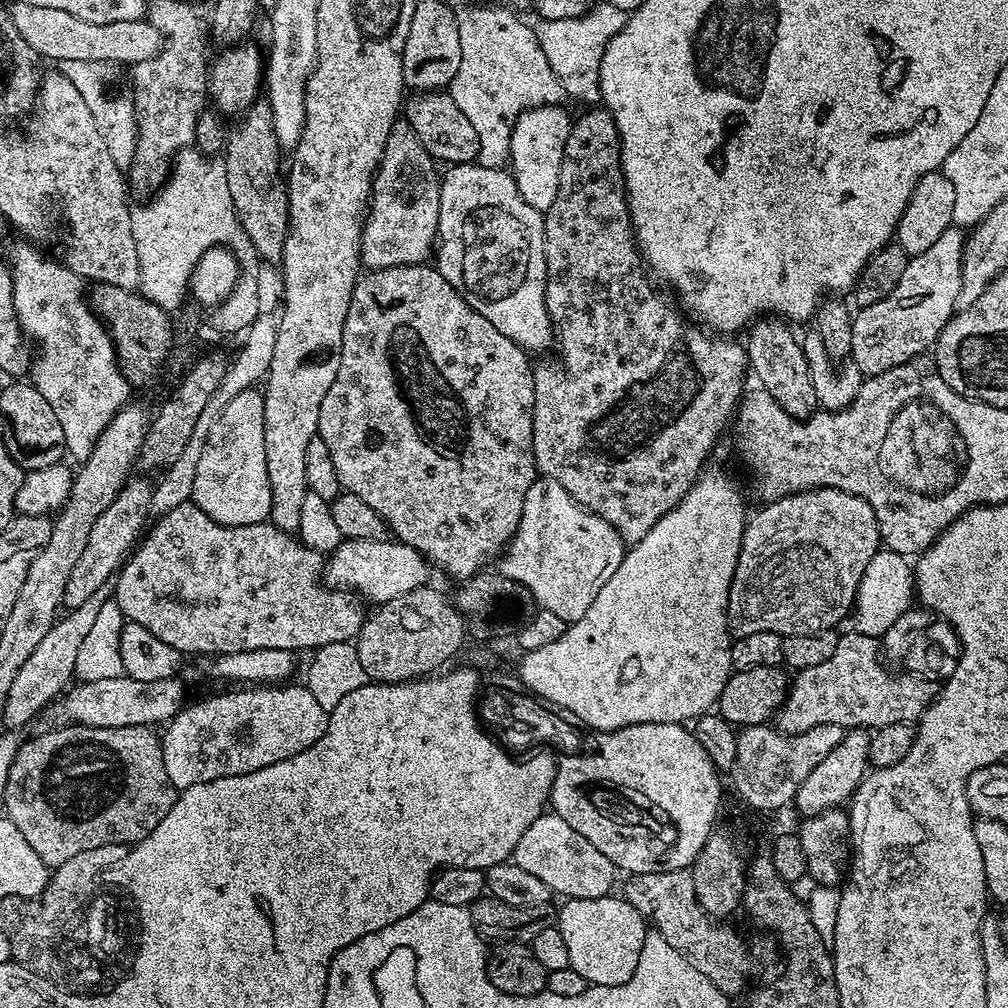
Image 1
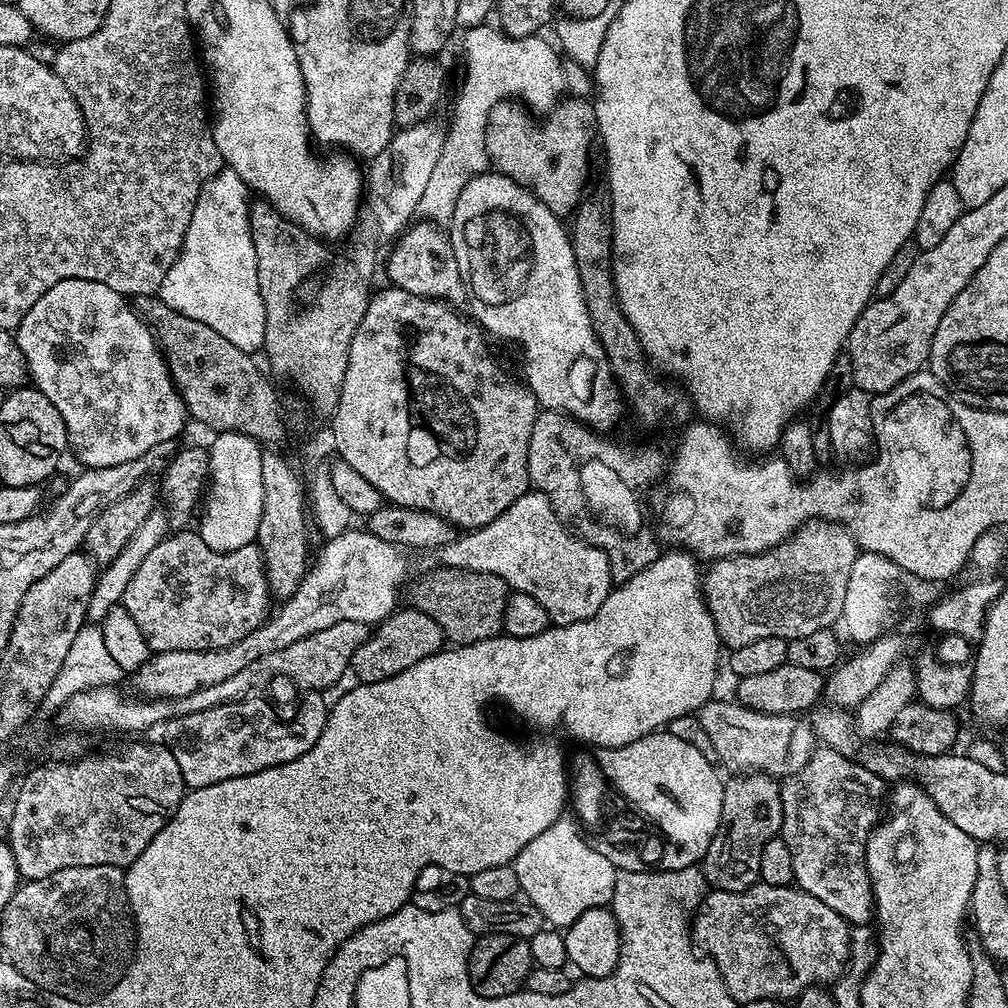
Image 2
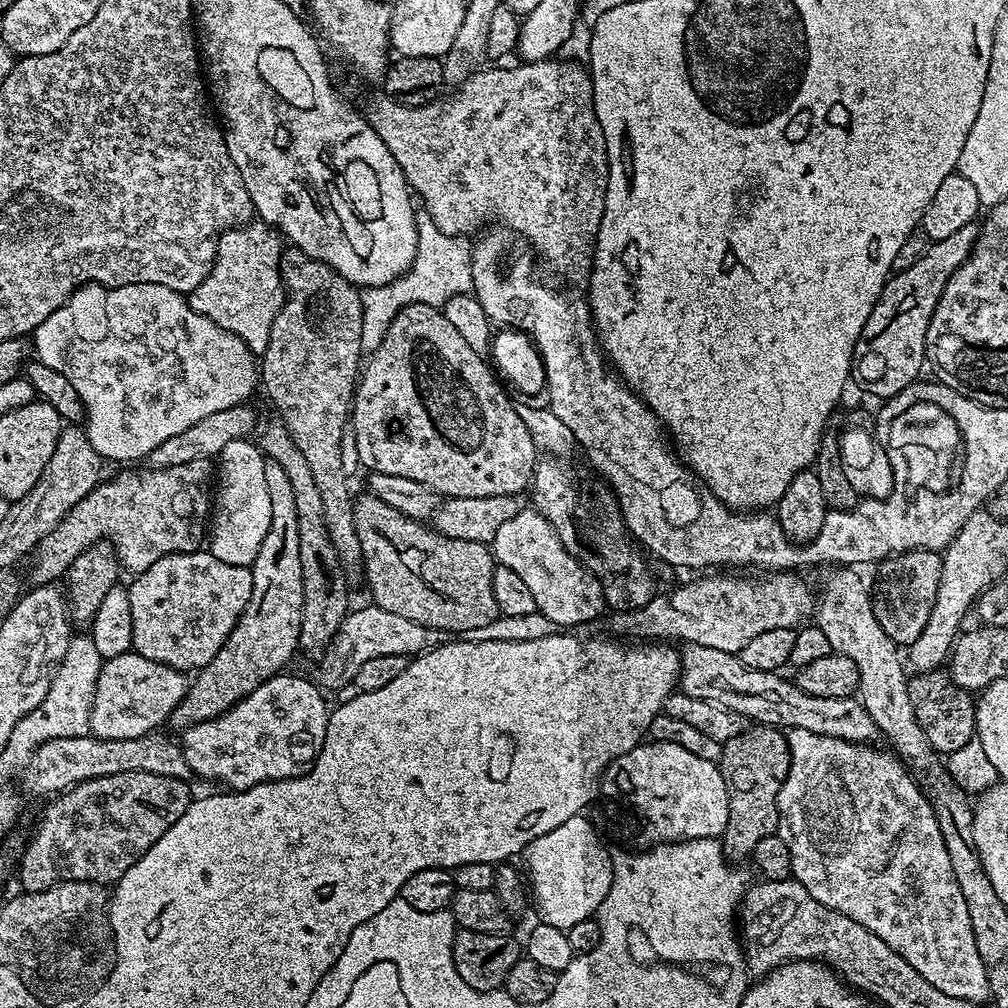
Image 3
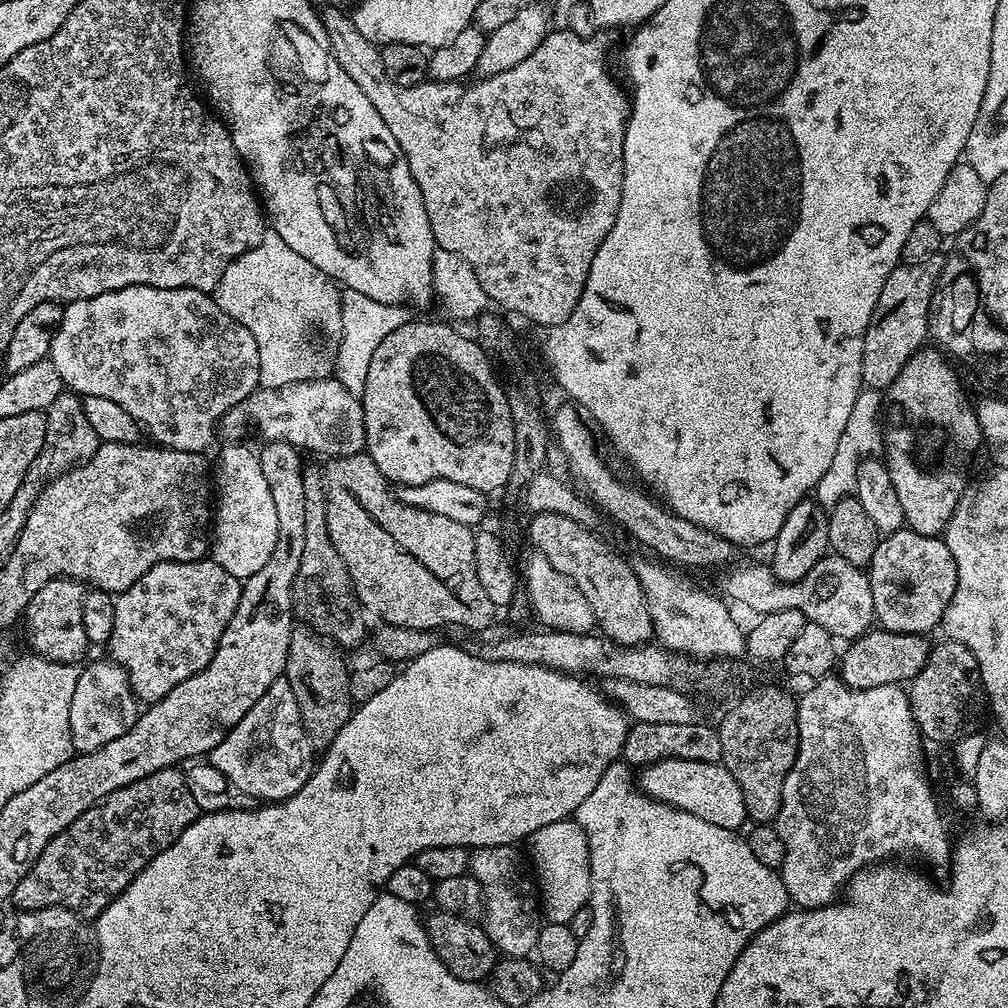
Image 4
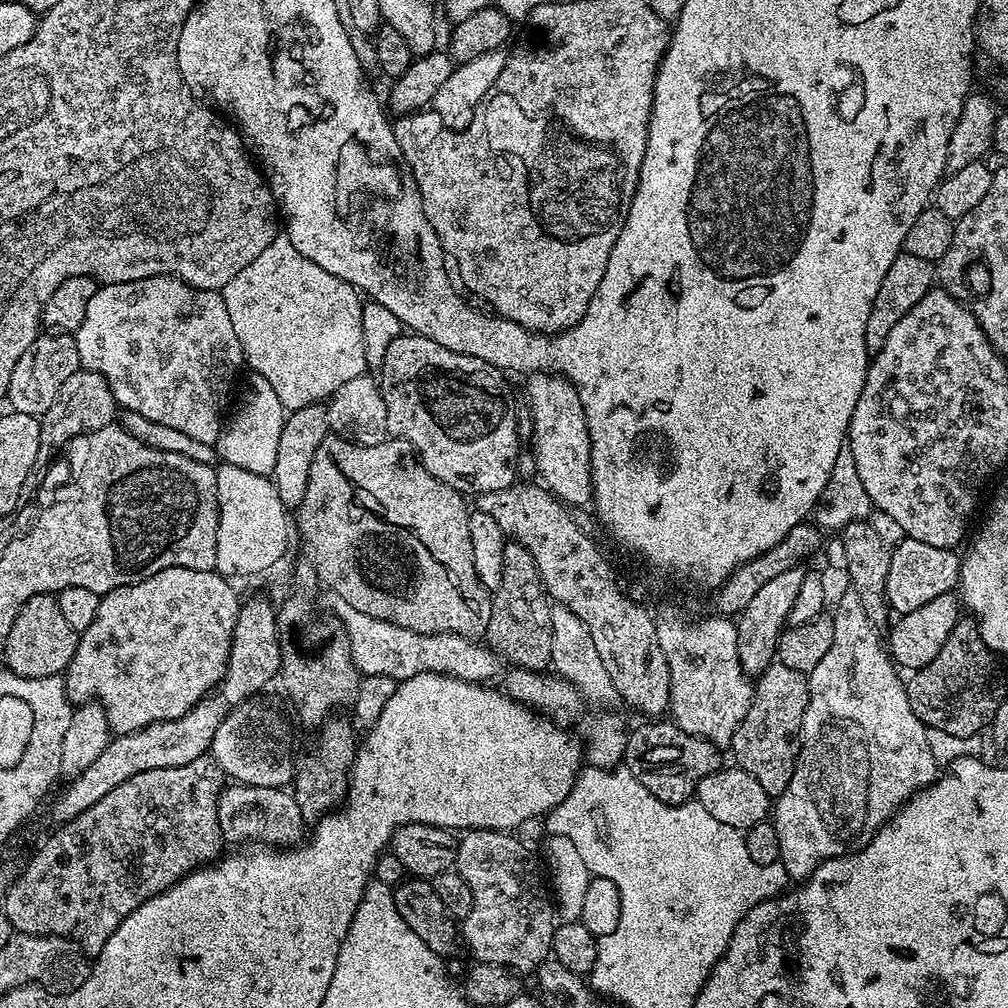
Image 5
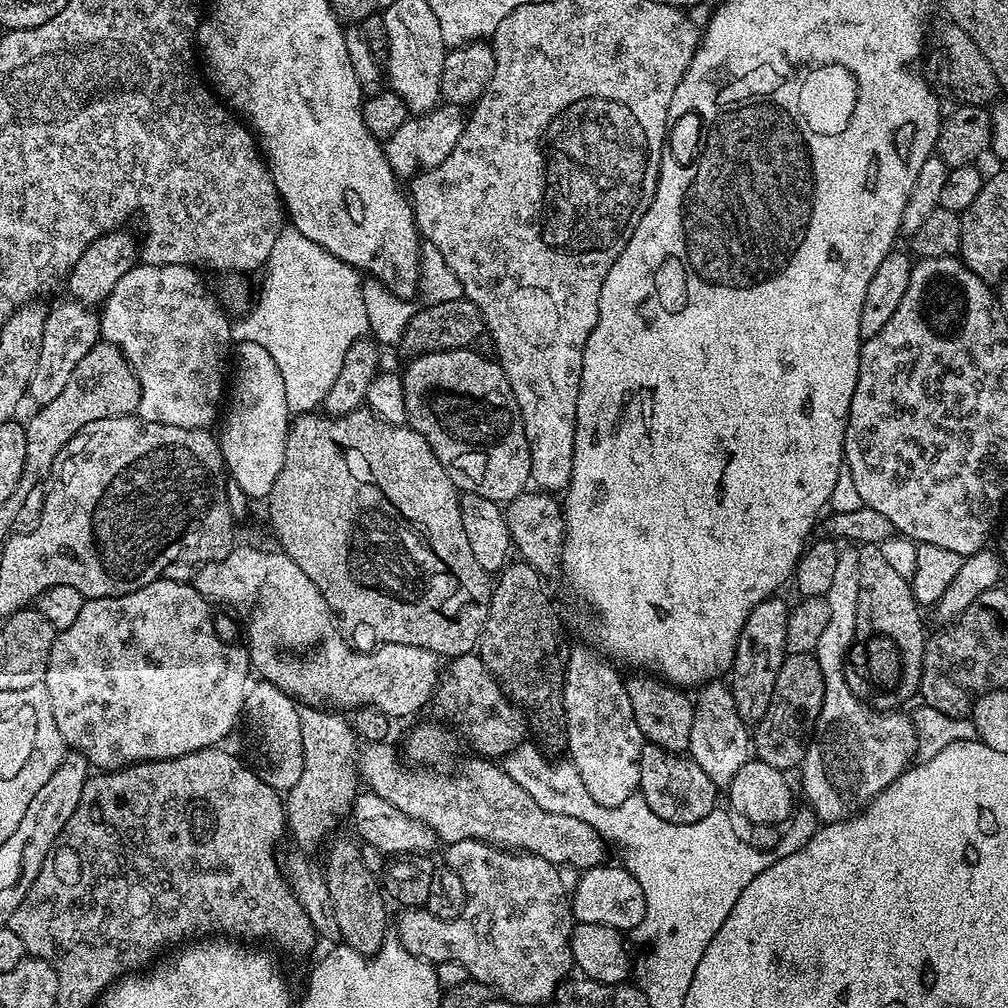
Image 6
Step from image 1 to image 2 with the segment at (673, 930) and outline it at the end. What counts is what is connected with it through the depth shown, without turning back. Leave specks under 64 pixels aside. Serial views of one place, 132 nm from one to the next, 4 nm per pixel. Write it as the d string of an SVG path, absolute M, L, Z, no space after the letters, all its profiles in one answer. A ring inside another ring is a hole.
M758 882L741 892L709 891L704 899L700 901L694 915L691 917L690 932L694 937L695 947L707 959L713 960L716 963L716 969L718 974L722 974L722 982L726 986L730 998L734 998L737 1005L740 1006L746 1006L750 1002L758 1002L759 1000L787 1002L788 999L788 1001L791 1001L799 996L800 993L813 986L831 985L844 972L852 951L852 934L848 921L842 919L834 910L830 910L830 906L826 906L826 902L818 902L818 898L814 898L814 894L806 894L801 888L795 886L770 886L763 882Z

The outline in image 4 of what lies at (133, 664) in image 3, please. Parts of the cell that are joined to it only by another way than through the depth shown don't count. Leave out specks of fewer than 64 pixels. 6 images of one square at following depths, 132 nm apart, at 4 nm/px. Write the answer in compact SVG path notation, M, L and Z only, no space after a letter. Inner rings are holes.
M111 658L103 659L96 660L93 664L85 663L80 668L78 686L74 686L74 698L70 698L70 738L77 753L93 752L106 746L106 742L114 742L114 738L126 734L126 730L134 726L138 715L138 701L128 681L127 670Z

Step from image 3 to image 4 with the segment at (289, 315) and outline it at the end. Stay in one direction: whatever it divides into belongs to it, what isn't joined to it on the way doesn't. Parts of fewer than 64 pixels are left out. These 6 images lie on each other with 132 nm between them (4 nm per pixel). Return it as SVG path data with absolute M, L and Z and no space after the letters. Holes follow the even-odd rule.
M312 466L305 467L304 485L306 486L306 531L302 545L302 562L298 566L298 574L294 578L292 587L292 611L299 623L307 624L320 636L331 640L341 649L356 648L367 636L369 639L369 617L364 607L360 605L356 588L346 570L346 562L342 562L342 554L338 554L338 550L334 550L334 542L330 542L330 526L326 526L328 489L321 469L319 472Z

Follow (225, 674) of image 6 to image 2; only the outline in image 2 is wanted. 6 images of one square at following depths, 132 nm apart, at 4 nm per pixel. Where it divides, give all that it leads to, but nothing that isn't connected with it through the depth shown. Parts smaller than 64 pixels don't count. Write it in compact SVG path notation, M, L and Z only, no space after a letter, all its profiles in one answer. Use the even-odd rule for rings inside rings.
M188 530L173 531L146 554L122 601L153 653L234 646L270 615L268 579L259 544L219 552L202 542L199 531L184 531Z

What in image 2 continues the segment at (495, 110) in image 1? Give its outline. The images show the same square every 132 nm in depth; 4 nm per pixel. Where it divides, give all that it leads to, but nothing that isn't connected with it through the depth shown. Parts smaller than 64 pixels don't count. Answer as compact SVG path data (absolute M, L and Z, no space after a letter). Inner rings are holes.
M490 25L472 27L463 33L464 78L454 102L452 122L448 124L440 157L416 208L416 214L421 219L440 226L451 223L458 194L465 188L466 182L491 167L487 130L488 116L494 105L515 98L533 111L548 112L565 95L566 76L561 55L552 42L551 45L540 34L522 39L510 38L499 27Z

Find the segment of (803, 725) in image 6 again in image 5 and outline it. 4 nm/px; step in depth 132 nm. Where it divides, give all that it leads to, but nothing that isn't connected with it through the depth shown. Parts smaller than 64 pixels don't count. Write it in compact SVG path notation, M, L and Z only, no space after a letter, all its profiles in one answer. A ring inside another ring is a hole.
M778 662L765 670L755 681L752 701L746 716L734 732L730 752L735 763L750 778L754 778L766 790L770 798L775 798L790 786L796 759L800 753L800 731L806 714L808 701L808 678L805 673L790 670Z

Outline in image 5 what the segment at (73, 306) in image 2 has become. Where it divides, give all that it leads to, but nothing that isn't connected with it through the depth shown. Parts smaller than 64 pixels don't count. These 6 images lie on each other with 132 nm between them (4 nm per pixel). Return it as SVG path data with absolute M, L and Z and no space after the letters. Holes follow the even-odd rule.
M151 276L125 284L105 284L97 287L90 298L86 318L82 318L82 326L74 335L81 369L102 374L121 409L137 411L152 422L188 434L195 441L215 445L236 375L246 364L238 334L234 334L226 302L219 291L195 288L177 276Z

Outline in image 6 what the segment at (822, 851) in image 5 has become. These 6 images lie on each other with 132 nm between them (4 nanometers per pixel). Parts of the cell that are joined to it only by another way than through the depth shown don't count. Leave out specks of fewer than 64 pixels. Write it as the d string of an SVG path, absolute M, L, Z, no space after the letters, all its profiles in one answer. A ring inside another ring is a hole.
M848 546L848 549L845 547L841 551L826 599L830 606L830 622L826 622L826 630L822 638L818 638L814 653L824 683L822 710L808 742L804 761L798 766L798 773L800 772L800 788L804 791L804 800L812 807L813 814L824 824L836 824L867 808L875 796L882 794L882 790L886 790L894 778L909 768L916 756L916 731L911 719L907 715L903 716L903 711L878 712L864 704L852 693L844 677L844 659L852 645L858 618L858 551L855 547Z

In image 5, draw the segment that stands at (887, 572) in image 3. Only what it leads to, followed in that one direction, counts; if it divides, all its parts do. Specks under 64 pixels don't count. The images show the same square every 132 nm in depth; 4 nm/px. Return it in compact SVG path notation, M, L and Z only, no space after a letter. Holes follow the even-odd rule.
M905 539L892 548L890 574L886 574L886 598L893 613L903 614L926 606L926 602L938 598L938 594L953 591L960 582L959 555L951 548L930 546L930 542Z

